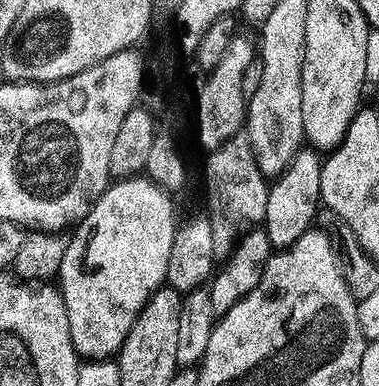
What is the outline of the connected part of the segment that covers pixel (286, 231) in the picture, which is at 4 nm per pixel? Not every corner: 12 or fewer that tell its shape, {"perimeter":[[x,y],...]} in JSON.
{"perimeter":[[296,152],[273,179],[264,229],[291,246],[320,211],[323,155]]}

